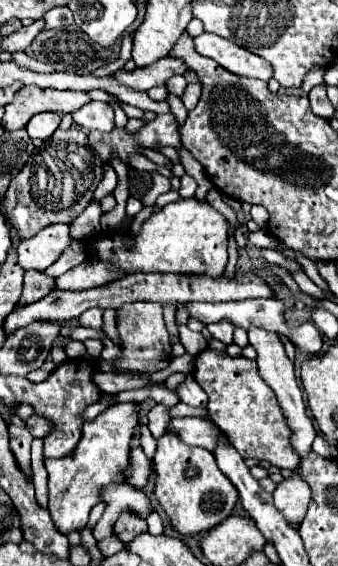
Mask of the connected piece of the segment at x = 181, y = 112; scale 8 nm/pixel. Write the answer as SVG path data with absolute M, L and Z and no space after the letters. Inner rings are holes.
M168 93L166 100L170 105L171 112L173 112L174 116L177 118L177 122L180 130L181 126L184 124L187 118L188 111L183 105L183 102L180 97Z

